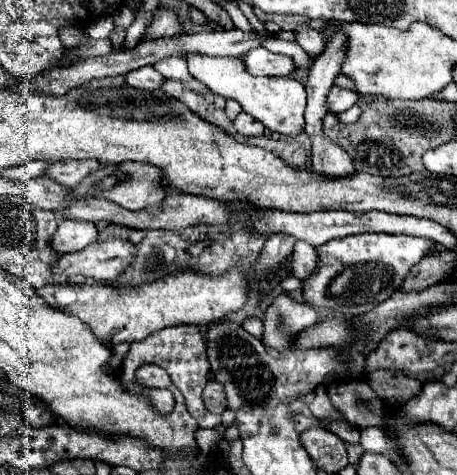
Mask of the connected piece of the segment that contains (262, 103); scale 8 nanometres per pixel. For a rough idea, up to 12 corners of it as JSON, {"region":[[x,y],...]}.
{"region":[[185,54],[213,94],[237,100],[271,132],[305,120],[297,78],[257,78],[241,58]]}

